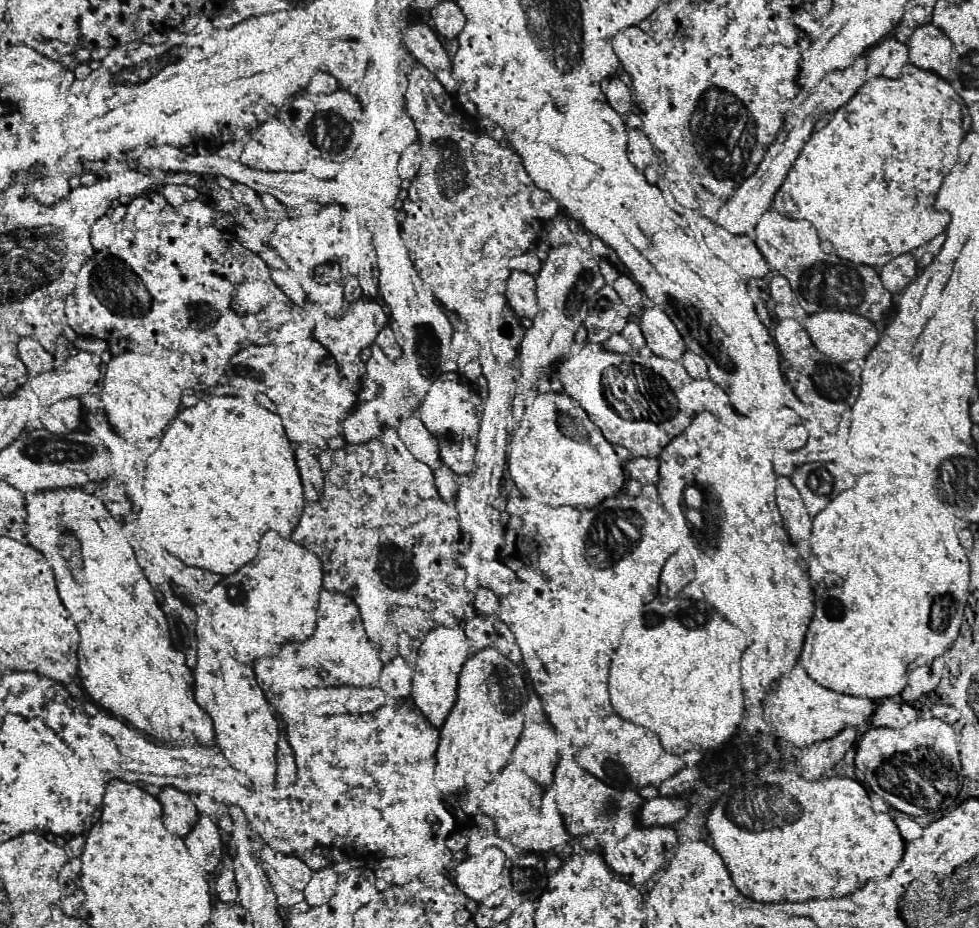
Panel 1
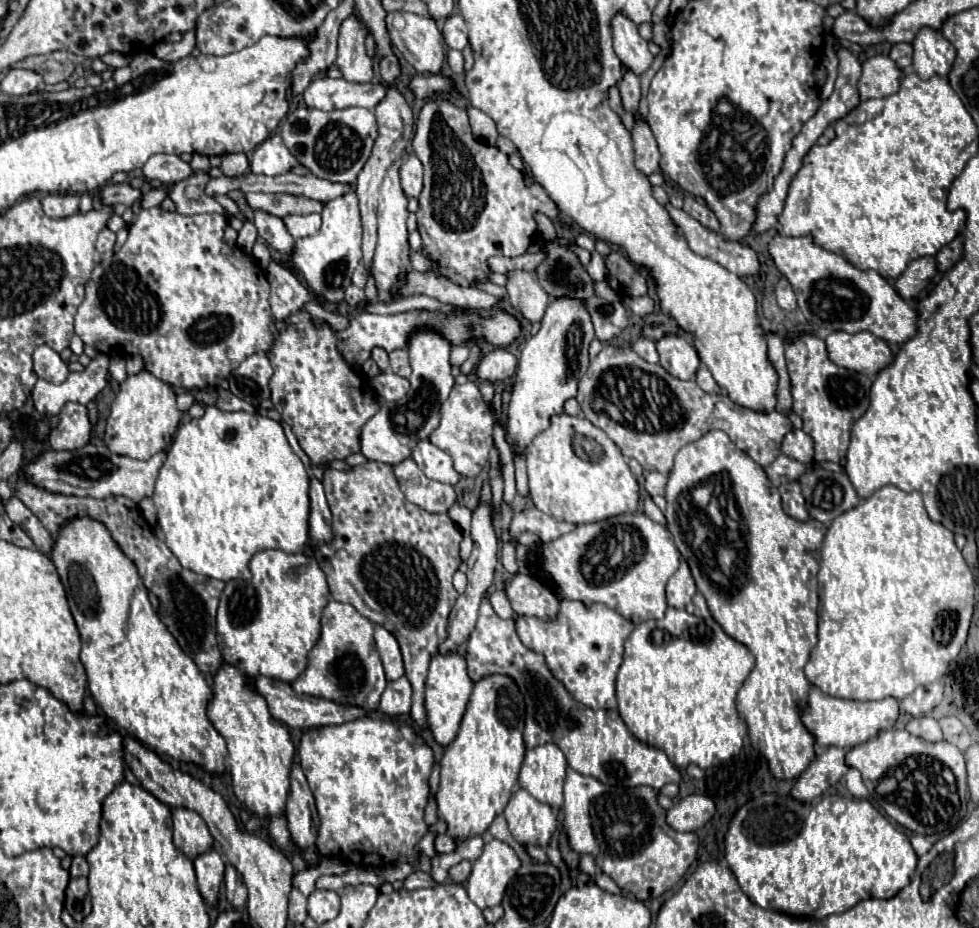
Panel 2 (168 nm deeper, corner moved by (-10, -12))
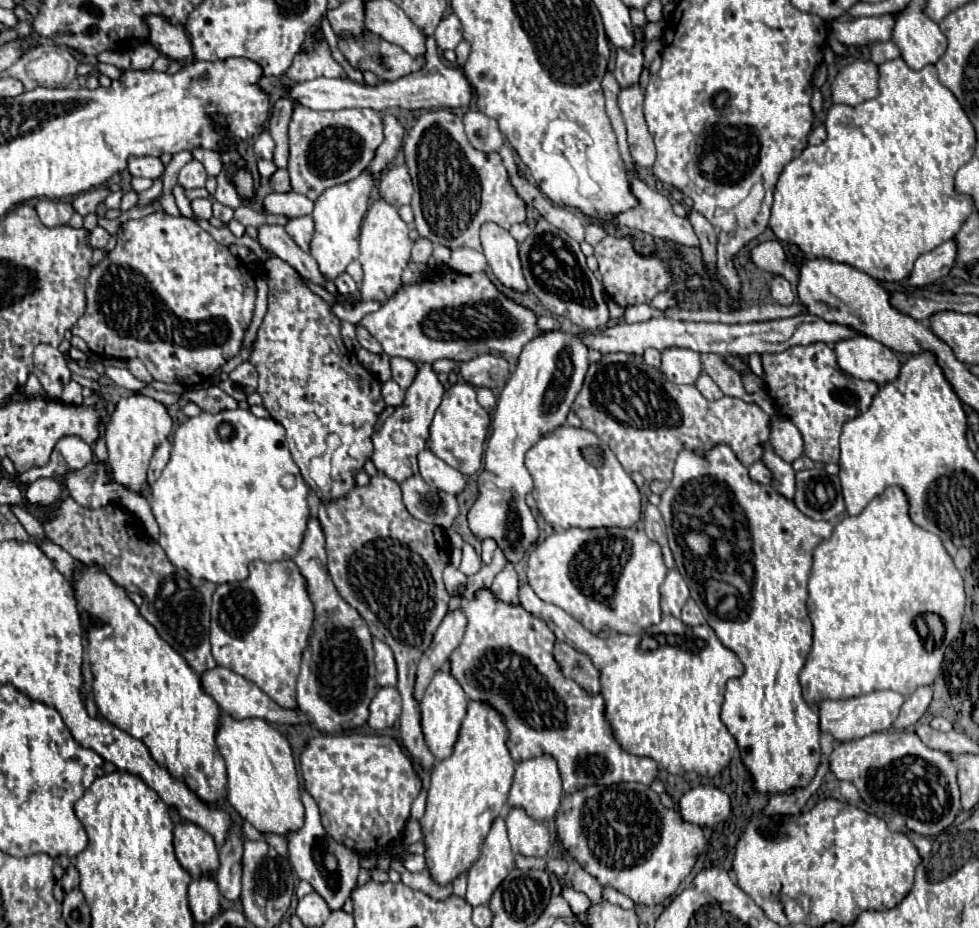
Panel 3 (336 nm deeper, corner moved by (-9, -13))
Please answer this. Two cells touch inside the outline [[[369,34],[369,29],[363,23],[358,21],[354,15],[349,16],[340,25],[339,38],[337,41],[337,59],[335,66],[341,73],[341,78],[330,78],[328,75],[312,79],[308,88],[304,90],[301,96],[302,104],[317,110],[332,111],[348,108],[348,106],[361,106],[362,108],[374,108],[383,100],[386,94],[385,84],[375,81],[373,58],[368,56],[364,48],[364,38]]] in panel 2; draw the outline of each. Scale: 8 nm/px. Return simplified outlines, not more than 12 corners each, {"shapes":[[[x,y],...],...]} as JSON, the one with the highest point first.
{"shapes":[[[354,15],[340,25],[335,66],[347,82],[376,82],[369,29]],[[312,79],[302,104],[332,111],[374,108],[385,84]]]}

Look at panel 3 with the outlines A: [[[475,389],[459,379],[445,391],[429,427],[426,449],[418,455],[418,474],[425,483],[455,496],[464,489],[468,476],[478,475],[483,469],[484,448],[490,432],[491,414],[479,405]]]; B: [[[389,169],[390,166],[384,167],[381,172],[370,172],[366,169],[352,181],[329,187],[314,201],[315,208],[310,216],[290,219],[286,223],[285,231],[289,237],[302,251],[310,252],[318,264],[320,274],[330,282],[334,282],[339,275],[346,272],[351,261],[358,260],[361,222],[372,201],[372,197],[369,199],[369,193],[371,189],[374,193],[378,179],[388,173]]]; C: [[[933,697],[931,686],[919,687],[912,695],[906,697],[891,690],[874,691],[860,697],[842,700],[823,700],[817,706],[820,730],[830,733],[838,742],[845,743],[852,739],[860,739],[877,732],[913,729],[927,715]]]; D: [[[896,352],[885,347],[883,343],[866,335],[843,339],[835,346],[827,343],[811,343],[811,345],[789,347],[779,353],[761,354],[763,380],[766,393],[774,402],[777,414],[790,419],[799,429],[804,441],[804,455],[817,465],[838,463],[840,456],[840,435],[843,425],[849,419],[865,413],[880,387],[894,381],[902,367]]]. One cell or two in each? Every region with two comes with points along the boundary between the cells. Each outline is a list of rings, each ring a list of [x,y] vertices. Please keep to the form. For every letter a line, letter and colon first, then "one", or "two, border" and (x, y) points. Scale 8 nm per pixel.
A: two, border (426, 448), (446, 462), (466, 477)
B: two, border (310, 215), (313, 221), (313, 235), (309, 244), (310, 251)
C: two, border (907, 697), (902, 702), (898, 714), (892, 723), (892, 728)
D: two, border (834, 346), (835, 359), (842, 370), (856, 378), (872, 380), (879, 387)

